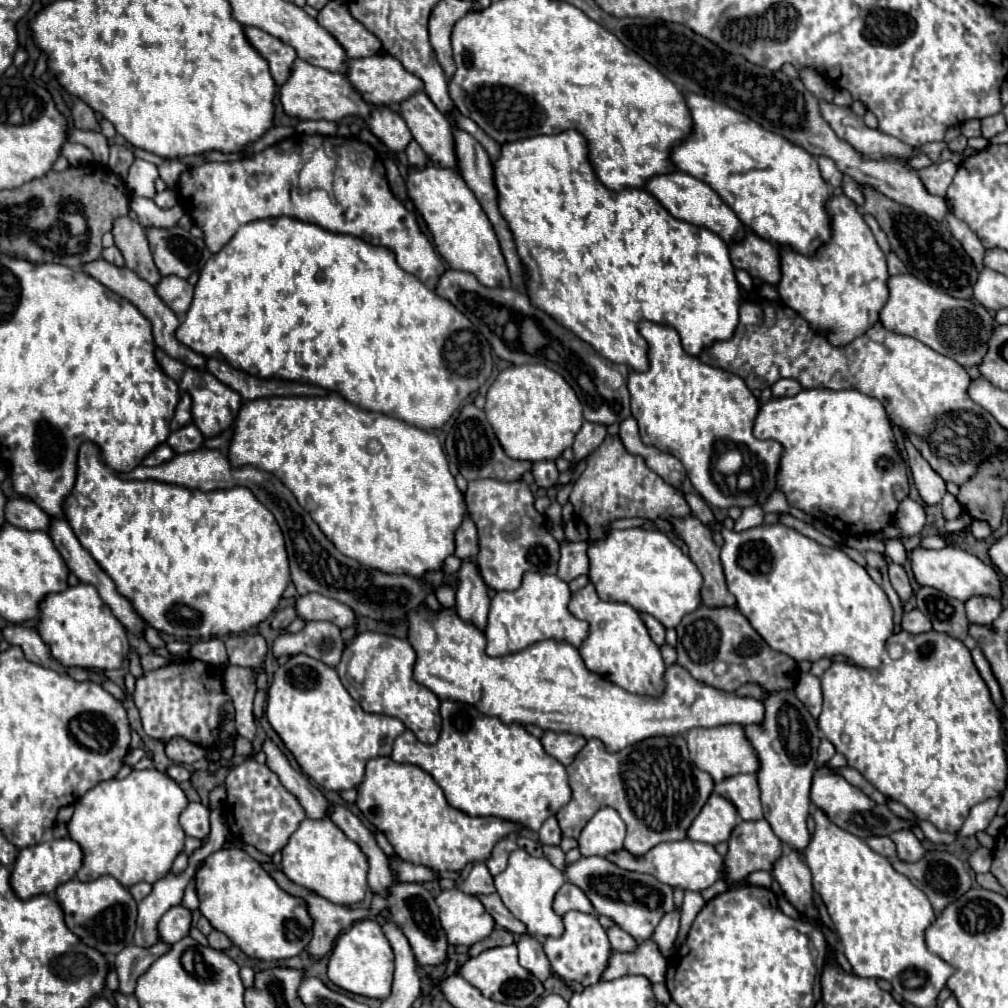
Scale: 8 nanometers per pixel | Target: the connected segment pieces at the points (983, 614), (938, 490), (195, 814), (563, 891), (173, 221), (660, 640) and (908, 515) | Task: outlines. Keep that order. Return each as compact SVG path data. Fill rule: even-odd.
M972 596L966 602L968 620L974 624L992 624L1000 612L1002 612L1000 602L990 596Z
M906 440L906 452L918 494L926 504L940 504L942 496L946 494L944 480L926 464L926 460L922 460L922 456L918 456L918 450L908 440Z
M190 802L182 814L180 814L180 826L184 828L186 836L194 836L204 840L210 832L210 820L208 820L210 812L204 804L200 802Z
M564 882L564 886L556 892L552 908L558 916L564 916L570 910L578 910L578 912L586 912L586 914L594 912L594 908L592 908L590 900L586 898L586 894L570 882Z
M132 196L130 208L136 212L138 222L144 230L148 228L174 228L178 226L180 218L184 216L184 208L180 204L172 208L160 208L156 204L146 204L144 198Z
M640 612L640 618L642 618L642 622L646 624L646 628L648 628L648 632L650 632L650 638L658 644L658 646L662 646L664 644L664 626L654 618L654 616L650 616L650 614L642 614Z
M904 498L896 512L896 524L902 528L902 536L908 538L912 534L918 534L924 528L924 522L926 522L926 516L924 516L922 504L910 498Z

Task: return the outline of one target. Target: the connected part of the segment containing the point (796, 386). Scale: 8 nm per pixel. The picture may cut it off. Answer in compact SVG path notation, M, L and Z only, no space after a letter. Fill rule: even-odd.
M782 378L772 386L774 396L796 396L798 392L802 392L802 386L798 380L792 378Z

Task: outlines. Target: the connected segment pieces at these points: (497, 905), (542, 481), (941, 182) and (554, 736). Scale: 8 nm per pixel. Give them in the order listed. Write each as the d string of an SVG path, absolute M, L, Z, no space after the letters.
M498 894L478 896L478 898L480 898L480 902L486 906L486 910L492 914L492 918L496 920L498 926L510 930L512 934L520 934L520 936L522 936L522 934L528 934L528 936L532 936L532 934L528 932L528 928L526 928L520 920L516 920L516 918L512 916L512 912L502 904L502 900L498 900Z
M544 460L544 462L534 462L532 464L532 476L534 476L534 482L540 486L540 488L550 488L556 484L558 480L558 470L556 470L556 464L552 460Z
M942 162L942 164L930 166L930 168L922 168L918 174L920 174L924 186L928 188L928 192L944 196L956 170L958 170L958 166L954 162Z
M546 730L542 734L540 742L550 756L554 756L558 762L562 762L566 766L566 764L570 764L570 760L574 760L574 756L582 748L582 744L586 744L586 738L570 734L570 732Z

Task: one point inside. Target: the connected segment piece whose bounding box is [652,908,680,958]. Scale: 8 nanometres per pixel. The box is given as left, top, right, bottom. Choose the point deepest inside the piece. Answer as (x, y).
(664, 935)

